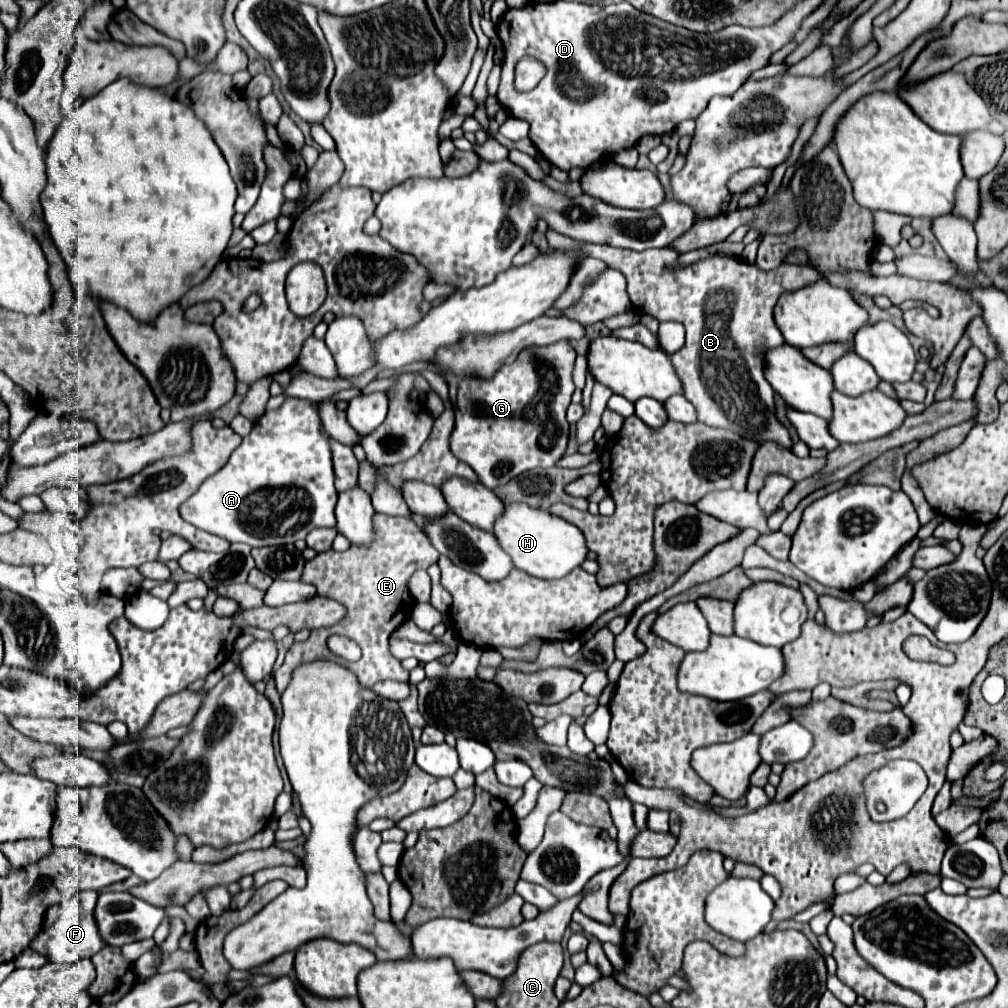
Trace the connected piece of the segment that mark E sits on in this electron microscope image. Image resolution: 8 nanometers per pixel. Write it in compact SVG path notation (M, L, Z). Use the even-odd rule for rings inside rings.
M373 515L373 541L369 545L351 545L347 551L325 551L313 557L305 563L301 581L311 583L317 587L319 595L327 595L339 603L345 605L347 615L333 627L313 629L311 637L303 643L293 643L289 649L285 663L281 669L273 673L277 691L283 693L289 685L291 671L299 663L315 661L315 659L327 659L337 661L345 667L349 667L361 681L363 687L373 687L377 681L385 679L409 679L409 673L403 671L401 663L389 655L389 635L407 621L415 607L415 599L409 593L409 579L417 569L429 569L433 563L437 563L439 553L429 543L429 537L415 525L409 517L391 517L391 515ZM329 635L347 635L357 641L357 645L363 651L363 657L355 663L349 663L337 655L333 655L327 647Z

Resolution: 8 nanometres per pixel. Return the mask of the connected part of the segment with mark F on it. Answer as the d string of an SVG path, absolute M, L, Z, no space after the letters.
M80 891L61 907L57 921L39 931L37 937L29 943L29 949L43 955L49 963L75 963L83 957L93 957L97 951L105 947L103 939L97 935L97 923L93 919L93 907L97 903L97 891Z

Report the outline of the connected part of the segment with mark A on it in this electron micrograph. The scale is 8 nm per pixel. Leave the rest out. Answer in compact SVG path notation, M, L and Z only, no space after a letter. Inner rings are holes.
M287 397L285 403L275 409L275 411L267 411L263 417L259 417L255 421L255 427L253 431L243 437L243 443L231 453L227 465L223 469L219 469L215 475L211 475L209 479L205 479L205 483L199 487L199 491L189 497L183 507L181 507L181 517L185 521L189 521L191 525L203 529L203 531L209 531L209 533L215 533L215 535L221 535L225 539L229 539L231 543L247 543L251 547L265 547L265 545L287 545L287 543L295 543L297 539L305 539L309 531L317 529L317 527L335 527L337 521L335 521L335 503L337 503L337 491L335 491L335 485L333 485L333 463L331 463L331 451L329 451L329 443L327 443L327 437L319 431L319 413L313 409L311 401L307 399L293 399L293 397Z

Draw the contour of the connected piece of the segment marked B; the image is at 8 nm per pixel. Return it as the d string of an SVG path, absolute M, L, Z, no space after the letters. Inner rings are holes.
M547 231L547 241L551 249L583 249L591 257L597 257L605 261L609 267L621 271L627 279L627 293L635 309L639 309L643 315L651 315L657 321L677 321L683 323L687 329L687 341L685 345L671 355L671 363L675 367L675 373L683 385L683 395L695 405L697 419L721 429L737 431L741 437L753 439L753 441L775 441L785 447L791 447L791 439L787 429L777 421L775 417L775 405L773 405L773 389L767 383L763 375L763 355L771 347L777 347L783 343L783 335L779 333L775 319L773 319L773 307L783 291L793 291L799 287L805 287L807 283L817 281L821 275L813 271L811 267L801 265L781 265L773 271L761 271L757 267L743 267L747 265L741 259L729 259L729 257L709 257L699 263L693 263L679 271L669 271L667 265L673 265L677 259L677 253L673 249L647 249L647 251L631 251L631 249L617 249L609 245L593 245L593 243L579 243L565 235L559 235L555 231Z

